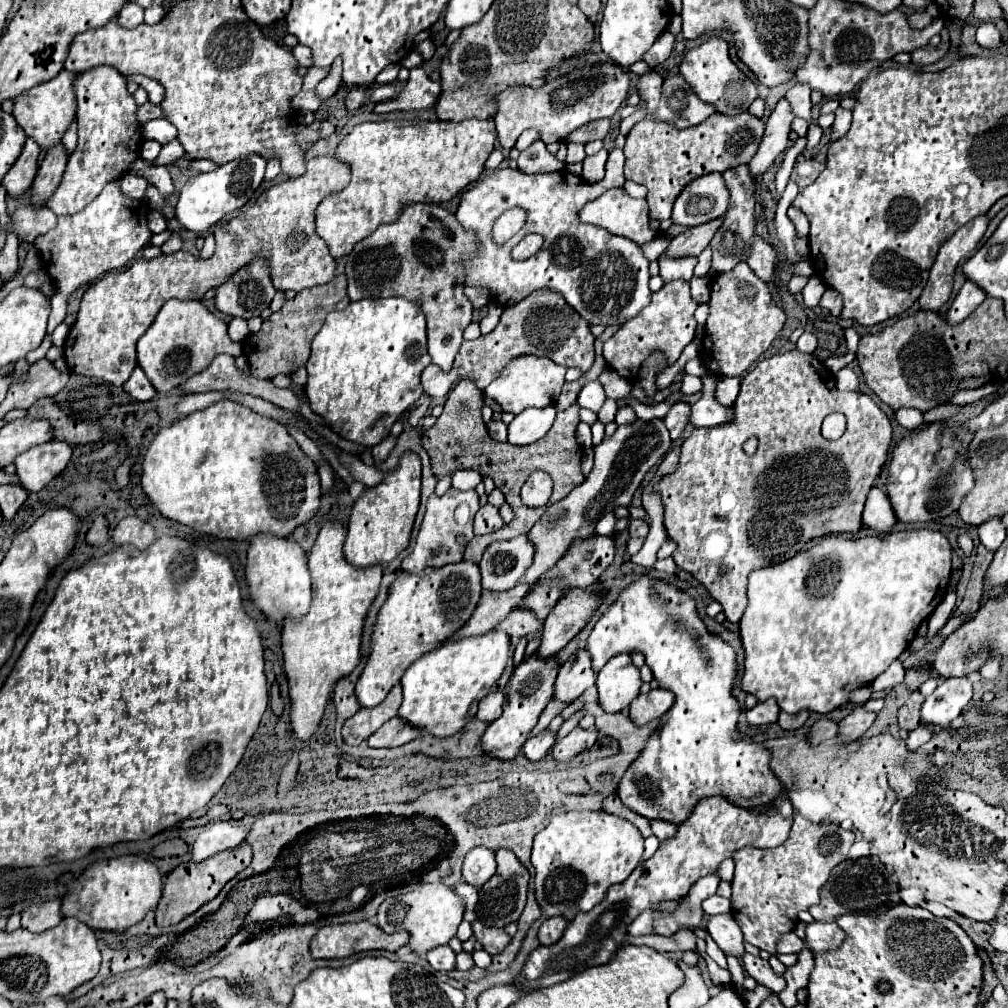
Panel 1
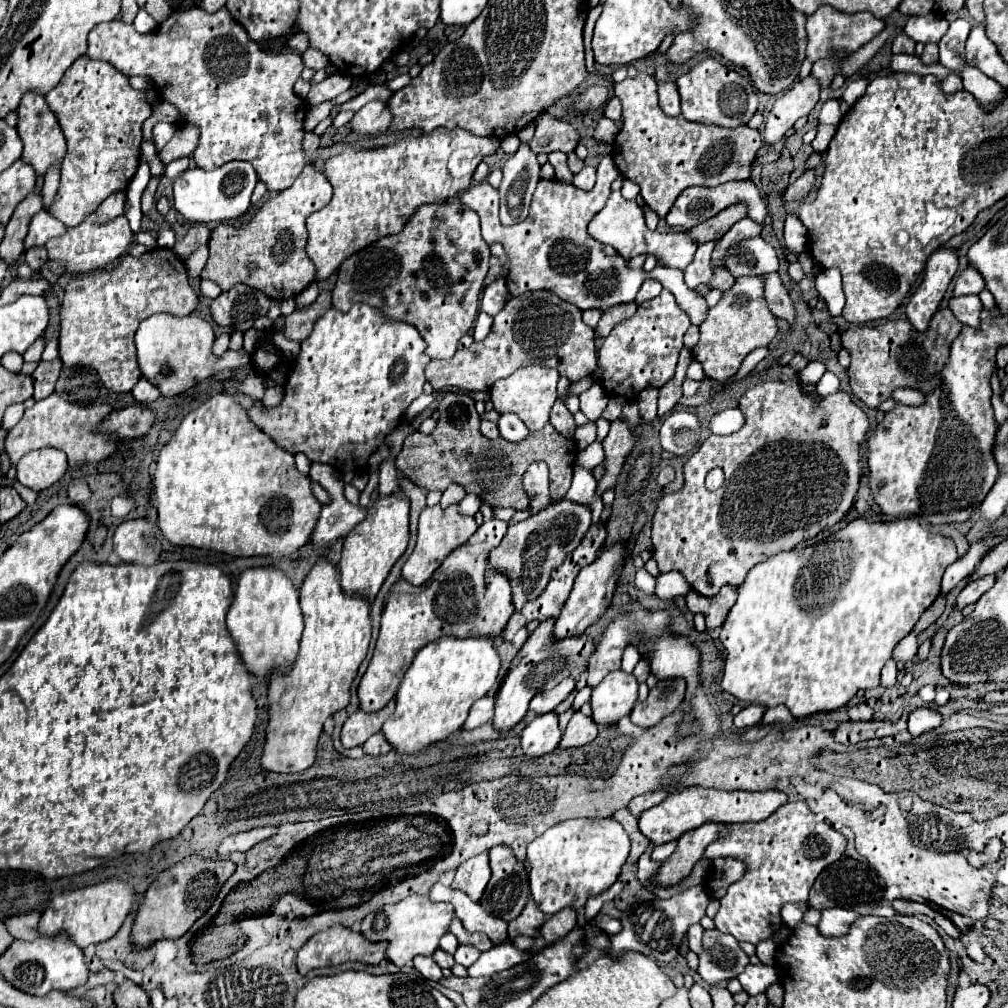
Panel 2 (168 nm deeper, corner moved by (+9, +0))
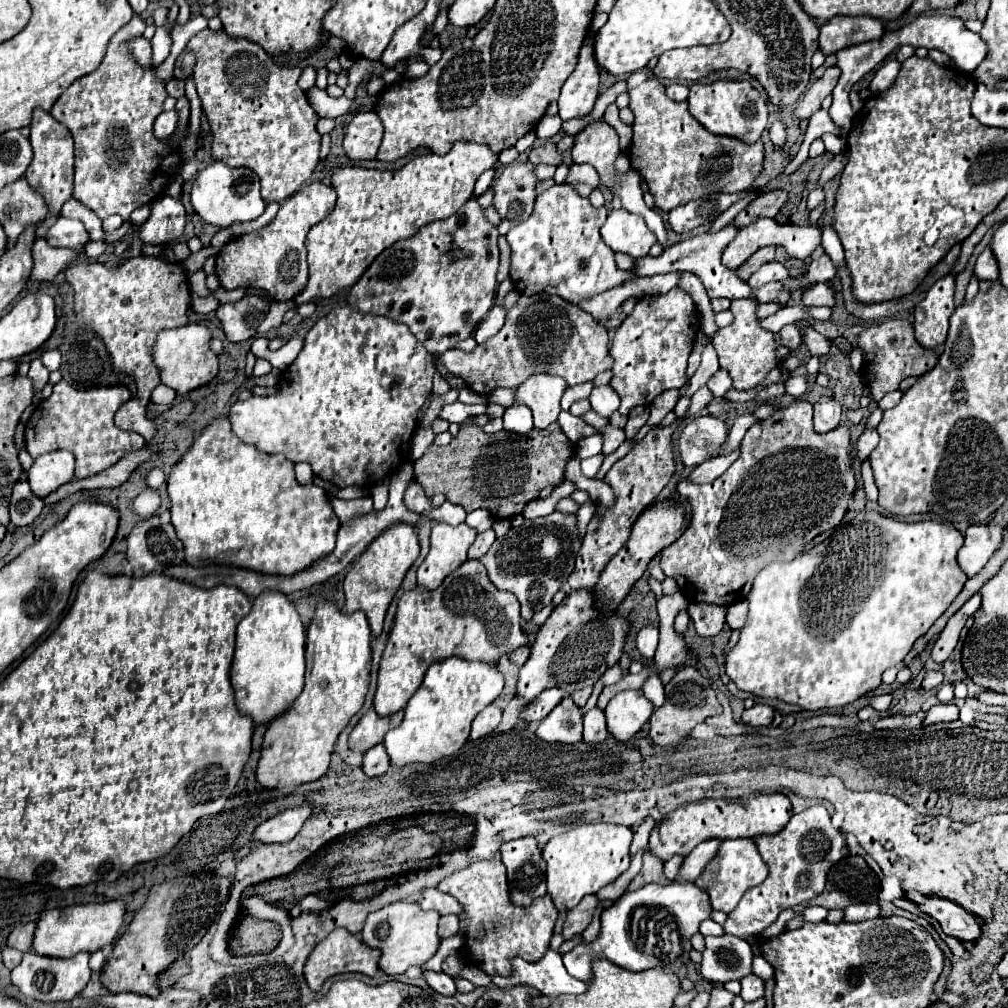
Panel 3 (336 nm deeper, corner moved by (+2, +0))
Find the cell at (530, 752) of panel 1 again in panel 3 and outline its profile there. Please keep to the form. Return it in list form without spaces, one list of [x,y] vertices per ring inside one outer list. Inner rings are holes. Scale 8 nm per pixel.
[[[566,695],[536,729],[536,735],[548,743],[578,743],[582,741],[580,707]]]

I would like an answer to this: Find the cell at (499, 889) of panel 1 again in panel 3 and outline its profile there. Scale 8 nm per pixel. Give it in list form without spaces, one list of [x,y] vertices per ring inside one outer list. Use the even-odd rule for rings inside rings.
[[[534,837],[514,839],[502,845],[502,863],[508,869],[510,897],[516,905],[528,905],[546,893],[546,863]]]

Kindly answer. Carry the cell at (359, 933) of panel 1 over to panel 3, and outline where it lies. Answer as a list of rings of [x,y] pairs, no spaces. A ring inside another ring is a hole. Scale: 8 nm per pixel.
[[[336,929],[314,947],[314,951],[310,953],[304,965],[304,977],[308,987],[312,987],[312,991],[320,991],[322,983],[338,973],[362,973],[374,977],[374,973],[378,971],[378,959],[380,959],[380,951],[370,949],[368,945],[364,945],[364,941],[360,941],[356,935],[348,933],[346,929]]]

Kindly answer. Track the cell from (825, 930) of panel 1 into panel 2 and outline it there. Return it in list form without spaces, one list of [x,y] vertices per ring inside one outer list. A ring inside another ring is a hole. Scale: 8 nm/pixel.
[[[833,907],[833,909],[823,909],[821,911],[821,919],[817,923],[817,929],[821,935],[825,937],[843,937],[849,931],[849,925],[853,923],[853,919],[857,919],[859,915],[853,911],[845,911],[841,907]]]

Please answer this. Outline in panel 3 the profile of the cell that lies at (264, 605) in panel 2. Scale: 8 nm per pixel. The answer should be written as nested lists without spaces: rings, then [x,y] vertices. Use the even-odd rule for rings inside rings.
[[[264,591],[254,599],[252,611],[236,629],[236,651],[230,669],[230,683],[236,707],[250,715],[254,725],[266,725],[288,711],[304,689],[306,631],[294,605],[284,593]]]

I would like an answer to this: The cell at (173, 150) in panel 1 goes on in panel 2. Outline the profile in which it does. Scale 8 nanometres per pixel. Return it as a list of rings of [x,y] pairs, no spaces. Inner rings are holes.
[[[177,127],[171,141],[159,153],[161,161],[167,165],[179,157],[187,157],[197,147],[197,127]]]

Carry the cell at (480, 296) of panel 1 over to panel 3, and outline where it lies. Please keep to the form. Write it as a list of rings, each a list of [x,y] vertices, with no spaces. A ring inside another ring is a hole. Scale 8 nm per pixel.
[[[504,235],[498,237],[498,247],[500,247],[500,267],[497,271],[497,281],[504,281],[510,277],[510,247]]]

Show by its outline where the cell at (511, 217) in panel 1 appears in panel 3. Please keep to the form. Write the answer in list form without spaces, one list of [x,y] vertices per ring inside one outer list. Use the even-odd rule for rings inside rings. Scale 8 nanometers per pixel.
[[[518,157],[514,163],[506,165],[504,171],[494,179],[494,207],[500,215],[502,235],[508,227],[526,221],[534,209],[534,167],[526,157]]]

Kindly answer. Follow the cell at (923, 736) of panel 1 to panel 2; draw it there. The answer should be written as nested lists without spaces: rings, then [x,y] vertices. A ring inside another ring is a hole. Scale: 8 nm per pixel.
[[[917,709],[909,715],[909,721],[907,721],[907,729],[913,737],[919,737],[927,731],[933,731],[941,725],[941,715],[933,709]]]

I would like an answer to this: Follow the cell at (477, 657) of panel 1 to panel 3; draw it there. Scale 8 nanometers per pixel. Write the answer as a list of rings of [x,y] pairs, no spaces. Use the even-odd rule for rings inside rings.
[[[450,657],[434,663],[404,709],[404,721],[400,727],[388,731],[384,747],[394,767],[406,767],[412,763],[434,763],[442,757],[450,757],[468,741],[472,719],[490,705],[504,687],[504,677],[496,665],[466,661]]]

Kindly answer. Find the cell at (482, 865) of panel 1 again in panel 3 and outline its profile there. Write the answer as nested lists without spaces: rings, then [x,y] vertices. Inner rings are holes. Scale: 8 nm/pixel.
[[[500,859],[476,861],[436,885],[438,891],[448,893],[458,899],[464,909],[460,915],[460,935],[464,937],[462,957],[466,963],[480,967],[486,975],[512,975],[512,959],[522,957],[524,961],[536,963],[544,951],[548,951],[550,937],[554,933],[554,923],[558,909],[554,907],[550,895],[536,899],[528,907],[512,905],[506,881],[506,867]]]

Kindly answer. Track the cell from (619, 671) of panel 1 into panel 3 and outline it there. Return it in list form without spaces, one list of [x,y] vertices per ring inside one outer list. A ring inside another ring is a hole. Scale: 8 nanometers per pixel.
[[[642,689],[618,693],[606,707],[608,731],[622,743],[630,741],[650,719],[654,705],[644,697]]]

